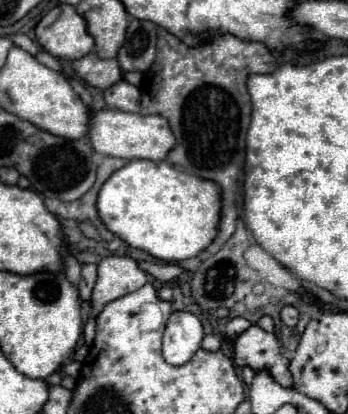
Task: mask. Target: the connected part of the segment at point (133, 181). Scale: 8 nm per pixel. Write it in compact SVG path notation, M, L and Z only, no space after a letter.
M132 160L102 184L96 210L104 226L132 248L144 250L164 262L180 262L198 256L216 238L220 188L166 160Z

